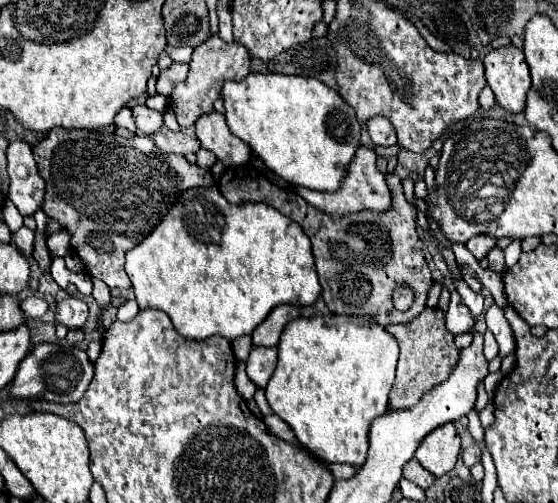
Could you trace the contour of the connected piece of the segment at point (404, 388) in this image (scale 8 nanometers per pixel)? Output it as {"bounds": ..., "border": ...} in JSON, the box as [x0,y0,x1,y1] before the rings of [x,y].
{"bounds":[385,307,459,409],"border":[[[427,307],[417,319],[403,325],[389,325],[385,327],[385,331],[391,333],[401,347],[389,409],[413,407],[427,393],[427,389],[433,389],[437,387],[437,383],[447,381],[453,365],[457,363],[459,349],[453,345],[453,335],[445,329],[445,313],[439,307]]]}

